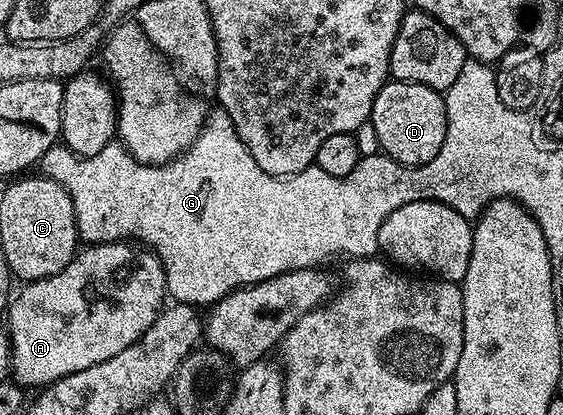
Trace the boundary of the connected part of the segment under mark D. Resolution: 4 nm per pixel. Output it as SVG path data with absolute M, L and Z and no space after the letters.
M387 80L372 103L370 124L376 129L380 150L398 165L427 165L440 147L446 134L446 99L439 90L420 83Z

